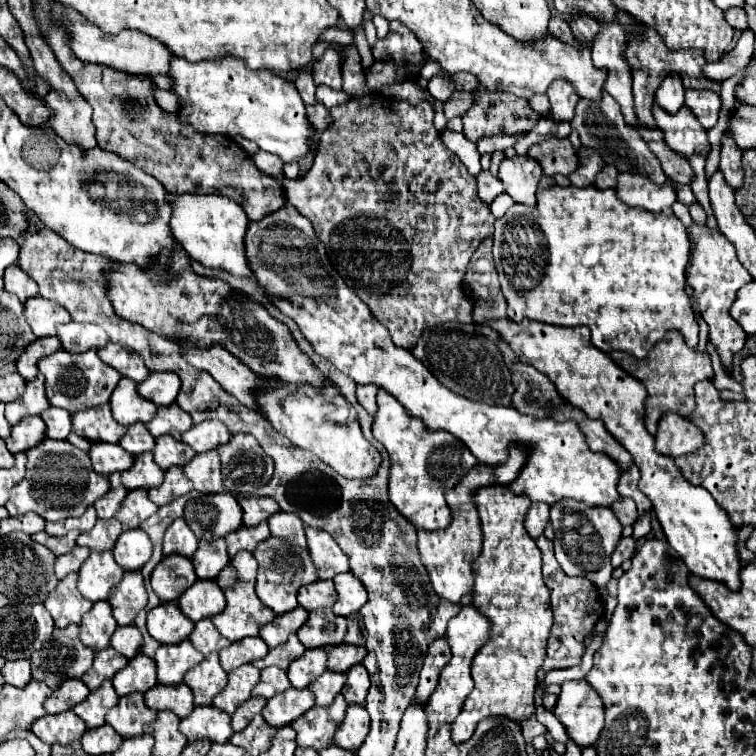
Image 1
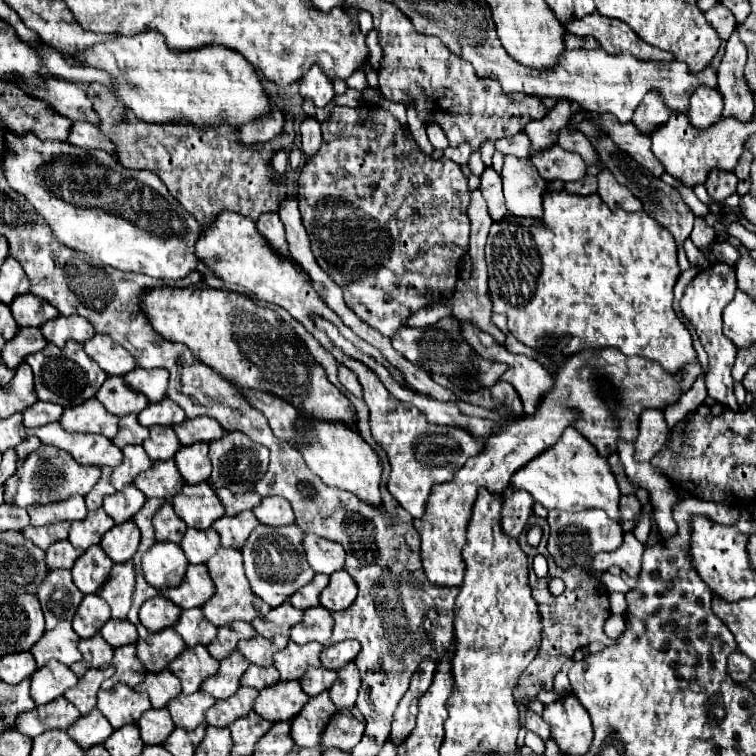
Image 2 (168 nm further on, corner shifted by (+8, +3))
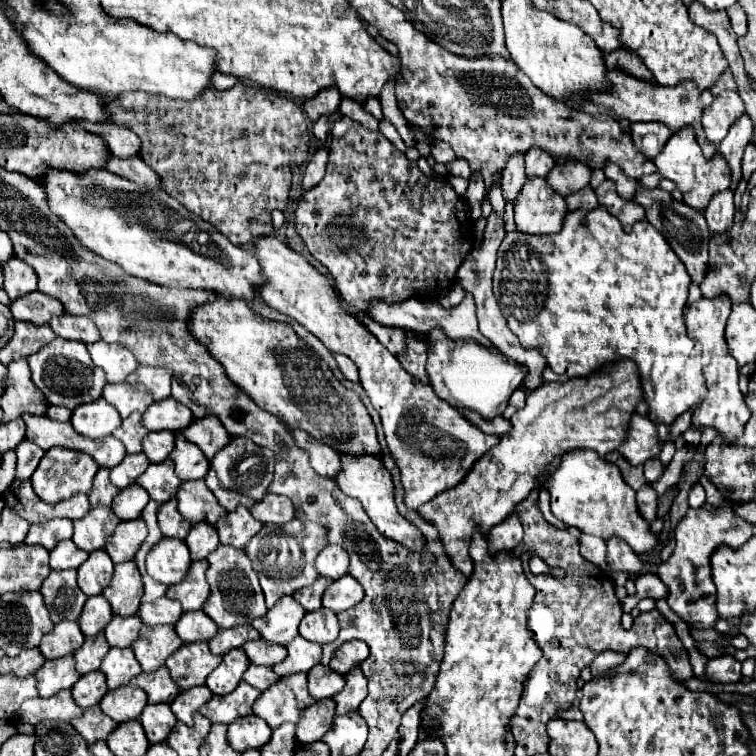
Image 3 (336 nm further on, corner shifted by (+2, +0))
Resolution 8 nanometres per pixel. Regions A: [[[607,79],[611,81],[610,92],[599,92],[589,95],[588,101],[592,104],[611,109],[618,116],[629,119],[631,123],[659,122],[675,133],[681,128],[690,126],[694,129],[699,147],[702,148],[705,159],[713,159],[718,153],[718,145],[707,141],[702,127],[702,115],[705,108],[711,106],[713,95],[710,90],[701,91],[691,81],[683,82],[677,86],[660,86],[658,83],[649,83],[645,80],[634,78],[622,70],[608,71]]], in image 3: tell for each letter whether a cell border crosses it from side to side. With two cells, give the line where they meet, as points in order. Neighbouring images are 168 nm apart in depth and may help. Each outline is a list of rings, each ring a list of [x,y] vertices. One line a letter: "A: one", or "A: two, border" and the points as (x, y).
A: one

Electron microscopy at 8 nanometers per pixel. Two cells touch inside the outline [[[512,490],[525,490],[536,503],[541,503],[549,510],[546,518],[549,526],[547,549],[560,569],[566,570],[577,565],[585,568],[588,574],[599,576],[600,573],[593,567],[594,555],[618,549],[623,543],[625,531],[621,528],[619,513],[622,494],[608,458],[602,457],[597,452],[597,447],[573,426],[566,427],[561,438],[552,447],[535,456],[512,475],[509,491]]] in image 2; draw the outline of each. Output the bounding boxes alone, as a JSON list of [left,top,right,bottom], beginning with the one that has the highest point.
[[509,426,622,522],[547,508,624,576]]

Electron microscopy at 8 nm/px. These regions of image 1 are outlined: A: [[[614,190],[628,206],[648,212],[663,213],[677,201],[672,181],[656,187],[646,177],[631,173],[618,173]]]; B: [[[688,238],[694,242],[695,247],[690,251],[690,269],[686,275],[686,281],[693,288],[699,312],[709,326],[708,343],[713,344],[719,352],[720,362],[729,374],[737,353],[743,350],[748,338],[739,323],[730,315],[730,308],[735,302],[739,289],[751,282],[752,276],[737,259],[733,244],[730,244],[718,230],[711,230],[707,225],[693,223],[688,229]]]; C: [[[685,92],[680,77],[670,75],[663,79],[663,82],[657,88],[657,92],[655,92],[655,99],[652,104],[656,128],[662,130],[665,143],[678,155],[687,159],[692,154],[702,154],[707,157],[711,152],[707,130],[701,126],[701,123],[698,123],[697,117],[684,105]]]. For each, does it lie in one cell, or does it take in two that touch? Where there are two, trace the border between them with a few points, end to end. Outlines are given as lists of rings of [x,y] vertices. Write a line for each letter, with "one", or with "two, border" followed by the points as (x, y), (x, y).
A: one
B: one
C: two, border (654, 103), (671, 113), (677, 111), (683, 104)

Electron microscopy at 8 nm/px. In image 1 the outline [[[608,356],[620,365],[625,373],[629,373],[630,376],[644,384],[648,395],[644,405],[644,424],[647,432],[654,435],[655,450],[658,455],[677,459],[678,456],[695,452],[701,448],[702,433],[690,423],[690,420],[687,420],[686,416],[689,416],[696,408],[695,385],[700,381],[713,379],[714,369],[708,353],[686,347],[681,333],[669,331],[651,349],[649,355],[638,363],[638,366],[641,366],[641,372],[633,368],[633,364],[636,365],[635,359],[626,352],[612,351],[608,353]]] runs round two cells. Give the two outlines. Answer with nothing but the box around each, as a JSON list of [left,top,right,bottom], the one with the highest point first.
[[608,331,714,435],[654,412,703,459]]

